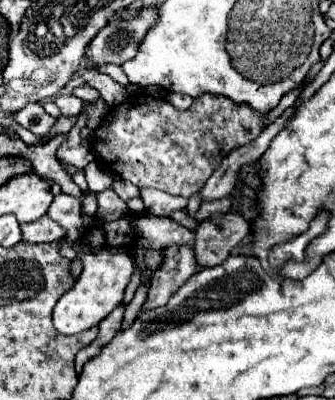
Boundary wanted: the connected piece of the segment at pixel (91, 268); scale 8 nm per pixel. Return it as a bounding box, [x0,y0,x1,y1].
[53,250,133,334]

